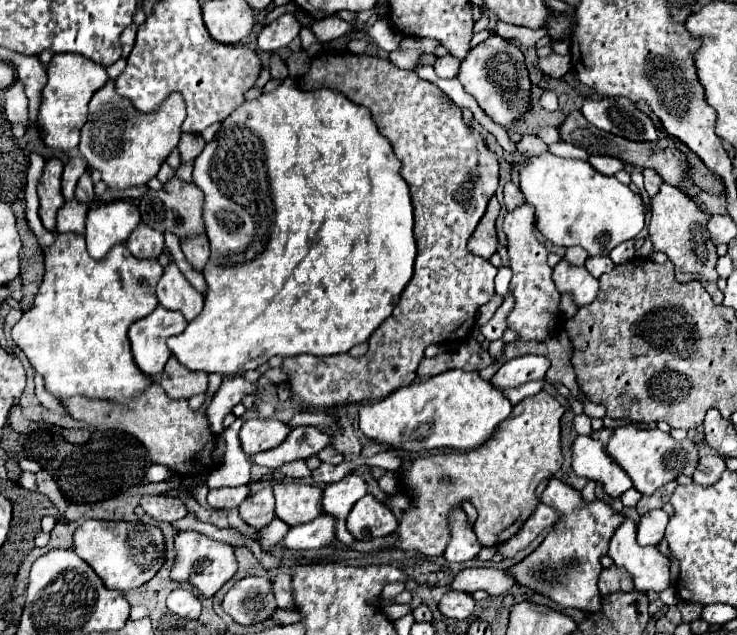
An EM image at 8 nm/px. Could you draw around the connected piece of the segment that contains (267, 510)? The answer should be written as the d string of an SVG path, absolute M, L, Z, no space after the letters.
M264 487L262 491L246 497L242 501L240 509L240 517L254 529L260 529L264 525L268 525L274 517L274 493L272 487Z

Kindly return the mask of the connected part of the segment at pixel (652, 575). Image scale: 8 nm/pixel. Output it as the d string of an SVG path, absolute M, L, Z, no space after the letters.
M626 517L610 539L608 555L614 563L634 577L636 591L664 591L672 587L670 559L656 547L640 547L636 543L636 525Z

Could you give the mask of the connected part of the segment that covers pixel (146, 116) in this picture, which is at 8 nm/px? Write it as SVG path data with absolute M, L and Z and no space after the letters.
M108 79L106 85L98 89L90 101L90 113L82 127L78 149L88 165L102 173L102 181L106 181L108 189L146 185L152 177L156 177L162 161L166 161L170 151L178 145L184 119L186 109L182 95L168 95L166 103L162 103L158 111L142 113L134 109L128 99L118 97L114 91L114 79Z

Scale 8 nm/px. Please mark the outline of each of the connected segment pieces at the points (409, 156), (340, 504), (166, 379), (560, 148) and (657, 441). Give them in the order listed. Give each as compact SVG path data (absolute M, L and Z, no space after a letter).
M316 55L310 63L310 69L298 79L298 87L306 91L314 89L336 89L346 95L352 103L364 105L370 109L372 119L378 131L390 141L396 159L402 163L400 175L408 183L412 205L414 205L414 233L418 243L418 255L414 263L414 275L410 283L404 287L398 305L390 319L386 319L378 331L370 337L370 349L364 357L352 357L348 353L330 355L330 357L314 357L314 355L296 355L286 357L282 369L290 375L288 383L292 387L294 403L300 407L338 407L344 403L356 401L378 401L390 395L394 389L402 385L410 385L416 379L416 367L424 357L424 349L430 343L462 343L470 337L476 325L478 307L488 303L494 295L494 277L496 267L474 253L468 251L466 243L474 229L478 227L490 197L498 187L498 157L488 149L484 137L474 127L466 125L462 119L462 109L434 83L420 79L416 71L406 71L396 67L388 59L380 59L374 55Z
M348 473L338 483L328 483L322 491L322 513L338 519L338 527L334 527L336 539L340 543L354 543L356 539L346 531L346 515L354 507L354 503L366 495L366 481L354 473Z
M170 357L166 369L162 373L160 385L164 387L170 399L190 399L192 395L206 393L208 375L206 373L192 373L178 363L178 359Z
M552 143L552 145L548 145L548 151L554 153L554 155L560 155L560 157L578 157L578 159L588 159L588 155L586 155L580 147L566 145L566 143Z
M636 425L618 427L614 429L614 435L610 437L606 449L626 469L626 473L634 481L634 487L642 495L652 495L656 489L666 485L668 481L674 481L678 475L692 477L698 465L698 451L690 439L676 441L672 439L672 435L660 429L640 429Z

